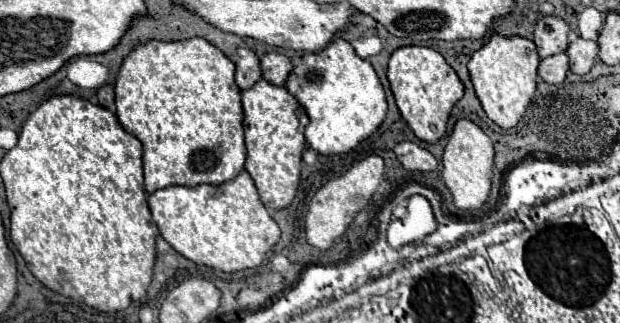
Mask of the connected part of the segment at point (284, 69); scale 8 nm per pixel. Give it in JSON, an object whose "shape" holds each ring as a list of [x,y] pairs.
{"shape":[[[272,51],[260,59],[260,69],[262,69],[262,79],[266,79],[272,85],[282,87],[292,69],[292,63],[288,61],[286,55]]]}

